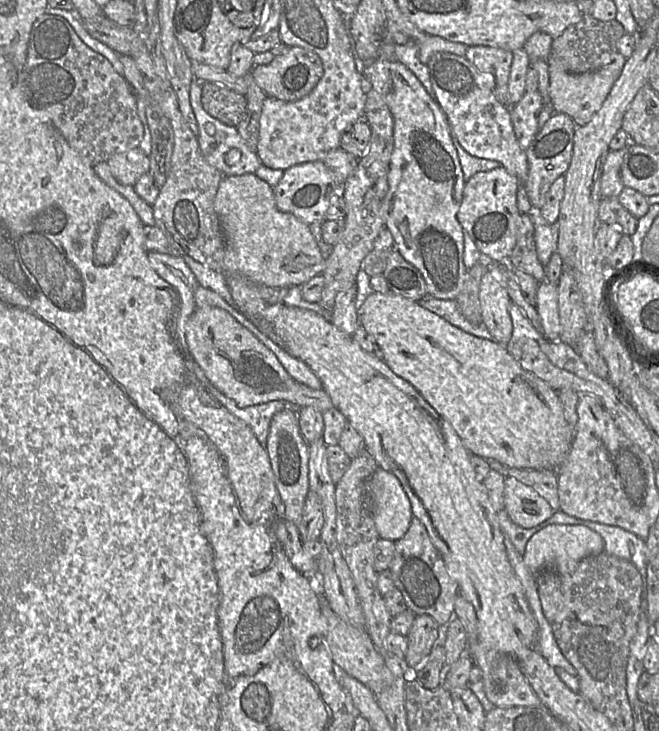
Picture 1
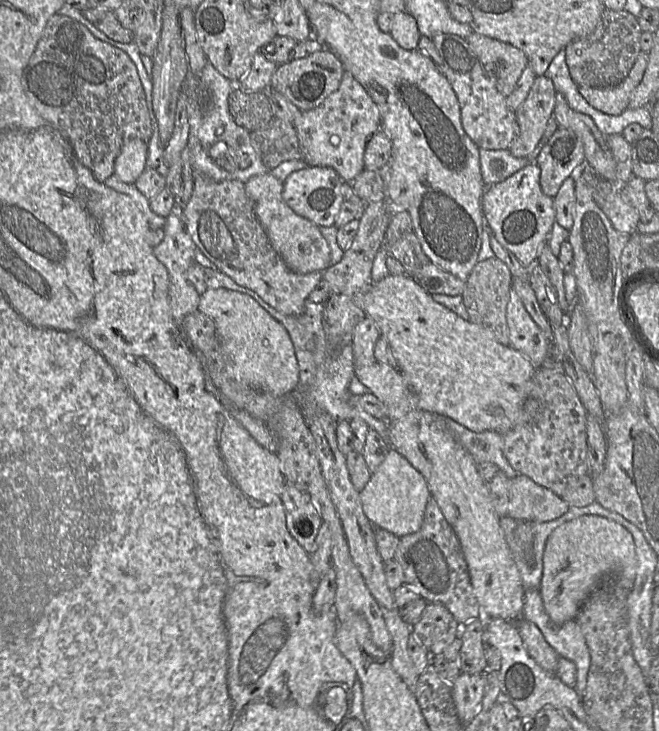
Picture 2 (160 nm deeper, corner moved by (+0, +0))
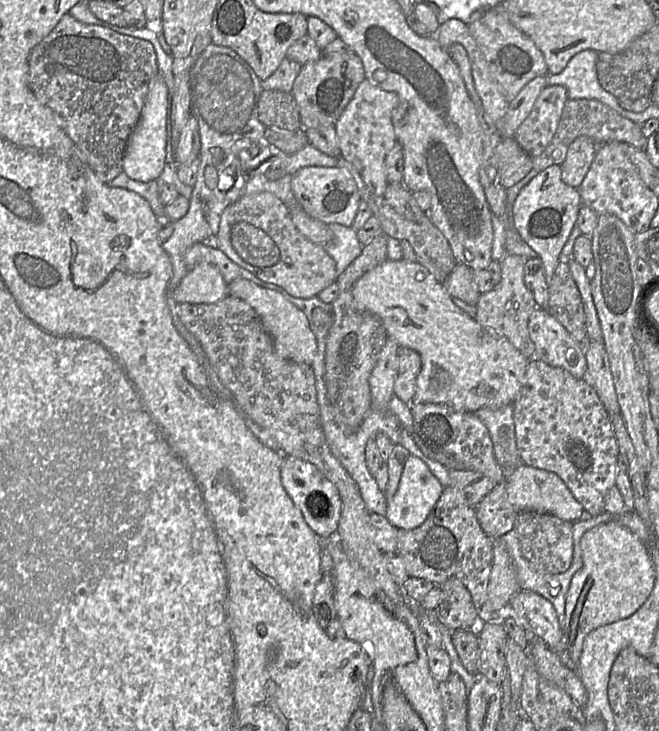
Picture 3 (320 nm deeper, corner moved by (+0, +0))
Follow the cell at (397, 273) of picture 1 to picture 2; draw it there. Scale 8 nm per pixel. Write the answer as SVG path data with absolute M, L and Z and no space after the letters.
M432 263L423 265L418 273L411 277L429 294L462 295L466 285L466 280Z

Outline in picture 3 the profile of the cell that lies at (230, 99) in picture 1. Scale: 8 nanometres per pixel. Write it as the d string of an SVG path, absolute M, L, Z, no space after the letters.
M264 89L256 109L259 121L266 127L289 131L303 128L299 107L290 92Z

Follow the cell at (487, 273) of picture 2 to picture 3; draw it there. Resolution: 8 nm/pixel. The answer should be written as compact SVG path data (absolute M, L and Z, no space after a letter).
M505 254L499 261L501 280L492 290L480 294L473 319L483 327L491 328L506 337L526 358L531 359L534 357L535 347L529 335L528 322L537 304L524 281L525 258Z

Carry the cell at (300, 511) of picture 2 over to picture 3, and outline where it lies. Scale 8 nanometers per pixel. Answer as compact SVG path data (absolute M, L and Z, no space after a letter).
M286 455L282 459L281 483L309 527L320 540L336 534L341 512L341 499L337 488L310 462Z

